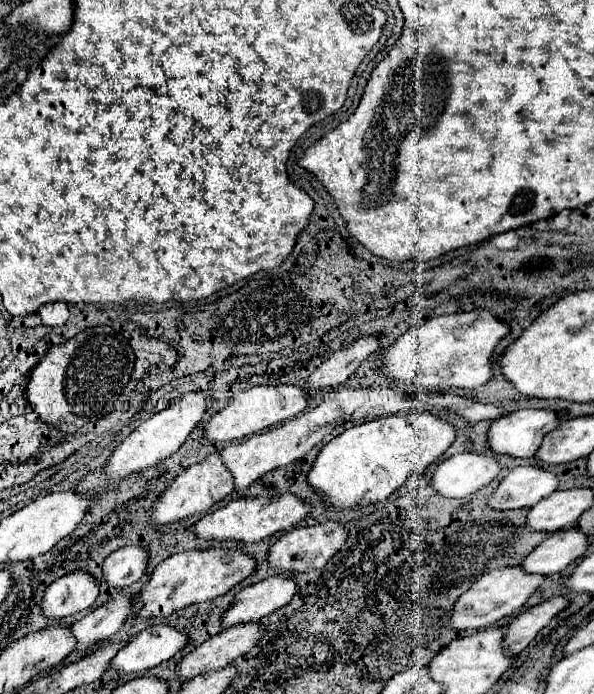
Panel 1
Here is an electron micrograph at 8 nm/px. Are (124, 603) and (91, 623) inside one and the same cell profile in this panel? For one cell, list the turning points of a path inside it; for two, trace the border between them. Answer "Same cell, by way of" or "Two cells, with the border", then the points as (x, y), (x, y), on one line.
Same cell, by way of (94, 632), (87, 626)

